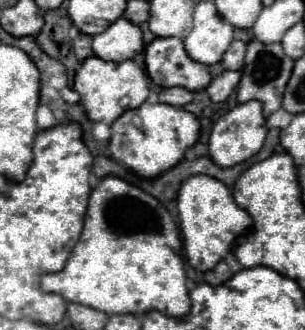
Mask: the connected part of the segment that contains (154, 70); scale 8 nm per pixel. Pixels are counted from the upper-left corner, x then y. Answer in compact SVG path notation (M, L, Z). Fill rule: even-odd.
M157 37L157 39L153 39L145 49L145 69L147 69L147 75L151 77L151 81L159 87L185 87L189 91L201 91L211 81L207 65L195 63L187 55L187 51L183 47L183 41L177 39L177 37Z

